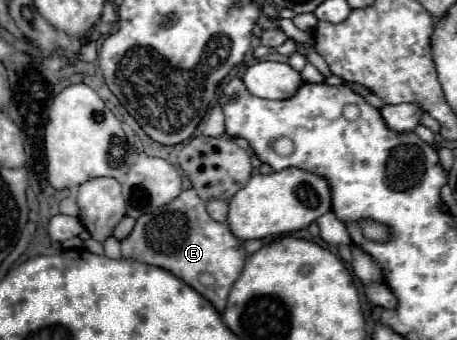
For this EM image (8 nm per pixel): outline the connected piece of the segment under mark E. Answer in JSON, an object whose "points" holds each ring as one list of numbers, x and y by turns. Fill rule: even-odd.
{"points":[[192,189,182,191,168,205,138,217,132,233,122,239,120,245,122,257,168,269,190,287,200,291,200,295,204,295,220,313,226,307,228,291,232,289,232,283,240,277,246,259,244,243,232,235,226,223,216,223,208,215,204,201]]}

